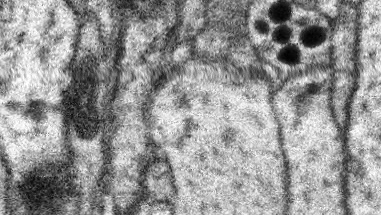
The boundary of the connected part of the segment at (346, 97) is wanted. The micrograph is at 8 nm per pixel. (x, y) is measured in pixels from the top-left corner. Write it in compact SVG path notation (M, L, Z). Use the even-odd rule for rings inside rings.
M332 68L331 107L337 125L345 133L348 122L348 104L355 87L355 73Z

